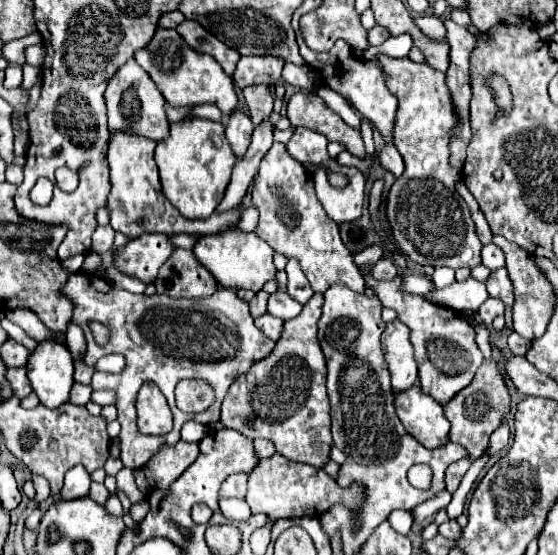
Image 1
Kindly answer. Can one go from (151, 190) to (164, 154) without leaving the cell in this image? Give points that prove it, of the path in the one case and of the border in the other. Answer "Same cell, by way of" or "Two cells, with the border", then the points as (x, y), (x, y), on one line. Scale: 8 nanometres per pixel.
Two cells, with the border (157, 142), (154, 158), (159, 170), (163, 195), (171, 202), (171, 205), (185, 219), (190, 220), (207, 219), (207, 217), (212, 216), (216, 212)

